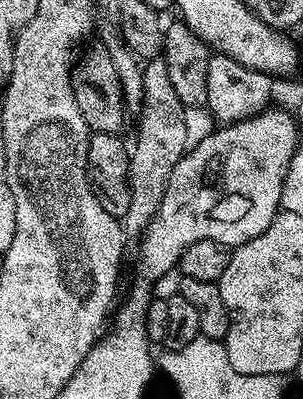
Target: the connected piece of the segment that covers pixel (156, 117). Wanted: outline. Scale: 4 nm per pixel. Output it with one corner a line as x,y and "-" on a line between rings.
165,59
147,60
143,66
143,99
138,112
138,135
132,145
130,154
130,200
128,213
120,216
123,236
127,240
137,240
145,235
148,225
164,201
164,189
168,189
168,177
172,169
182,160
187,149
186,124
184,123
185,107
172,87
168,76

